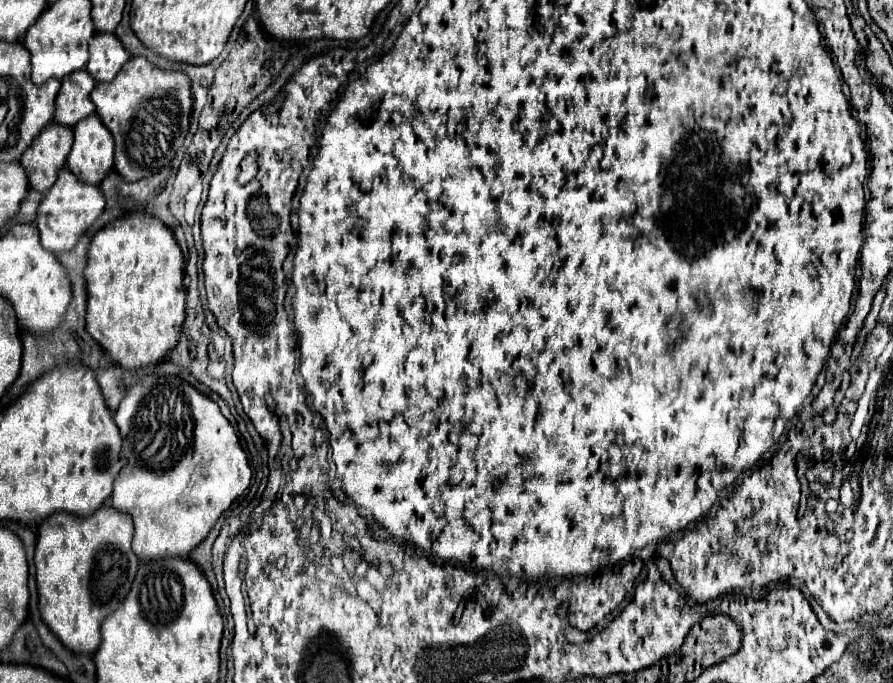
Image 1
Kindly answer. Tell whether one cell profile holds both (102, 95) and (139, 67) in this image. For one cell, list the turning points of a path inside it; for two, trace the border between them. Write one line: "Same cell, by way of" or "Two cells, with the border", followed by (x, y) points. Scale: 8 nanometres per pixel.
Same cell, by way of (123, 80)

